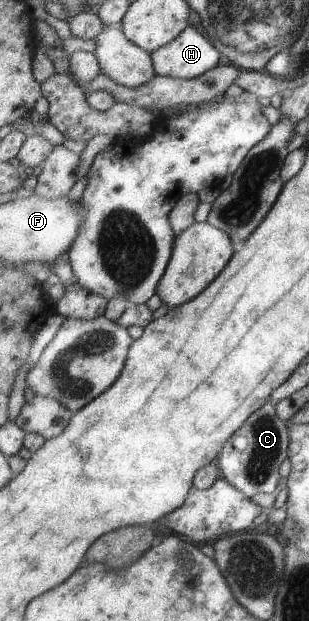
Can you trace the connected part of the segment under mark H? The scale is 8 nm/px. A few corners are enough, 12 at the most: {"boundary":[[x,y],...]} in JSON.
{"boundary":[[199,27],[151,53],[156,75],[193,79],[221,62]]}

